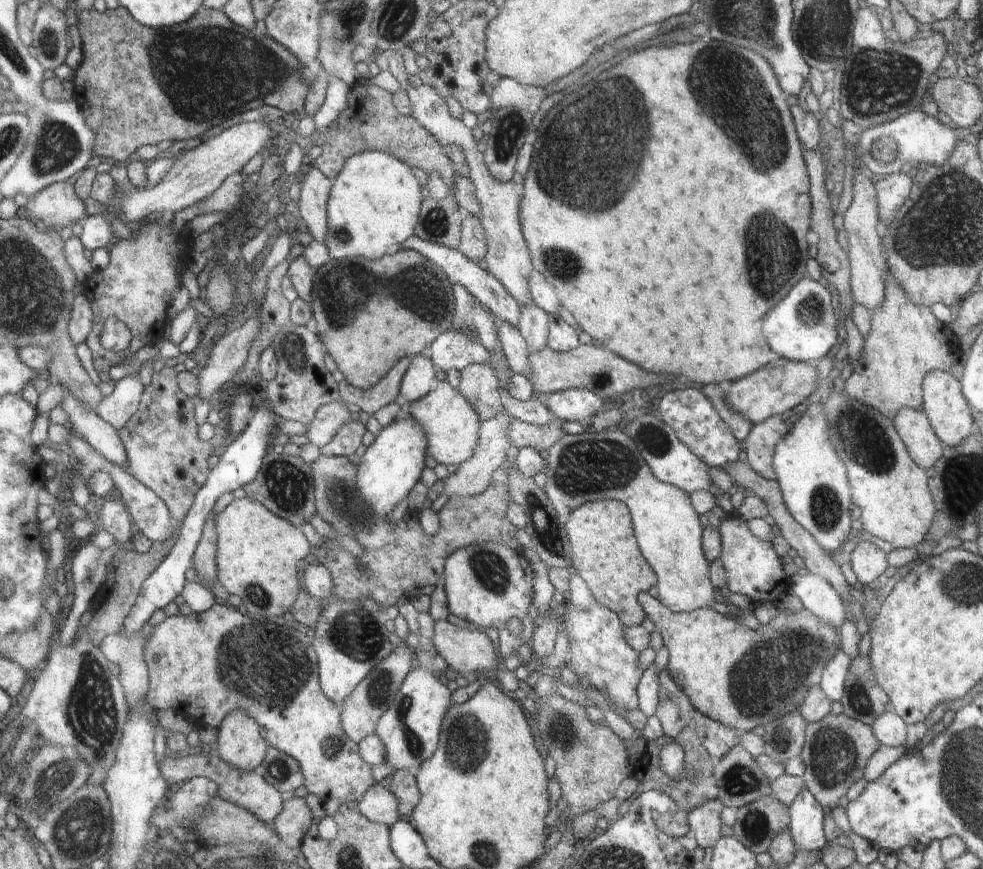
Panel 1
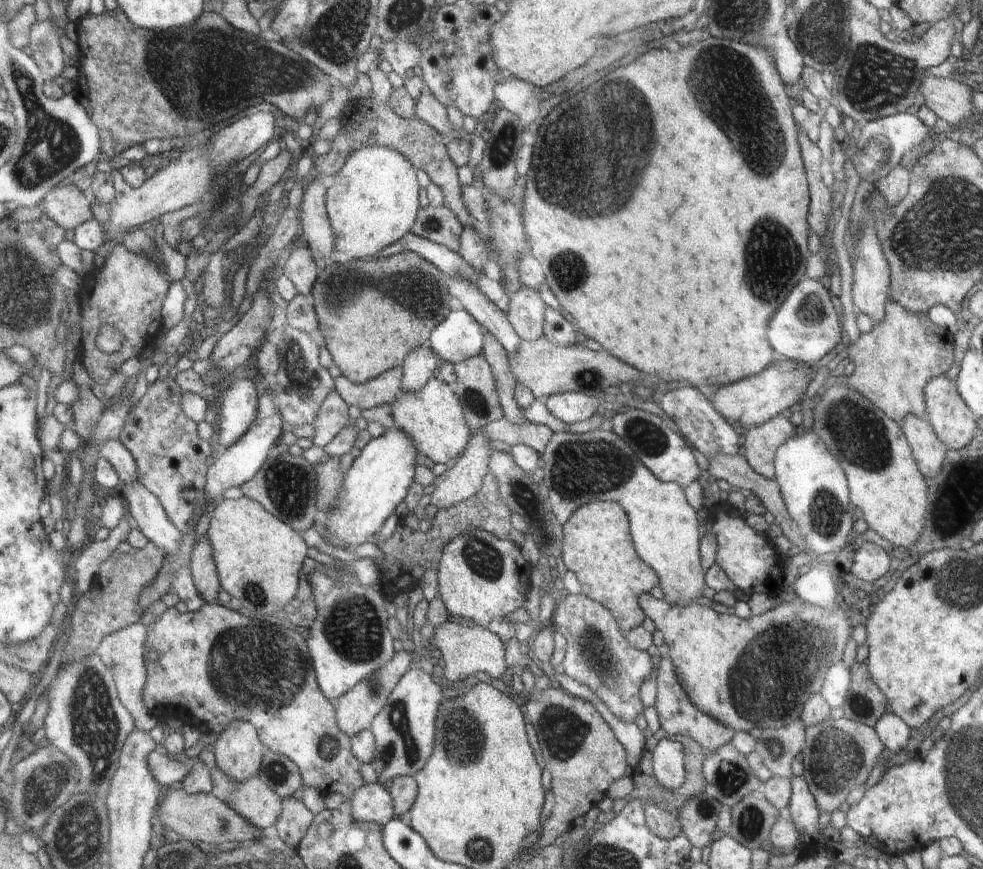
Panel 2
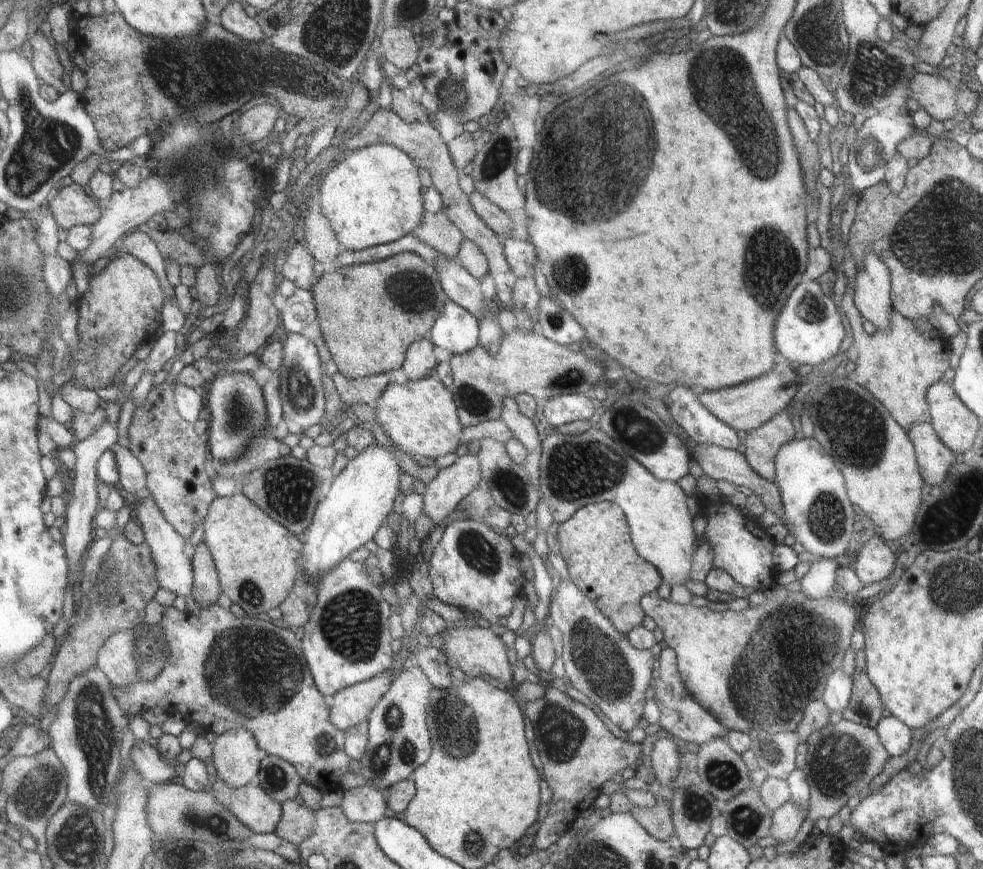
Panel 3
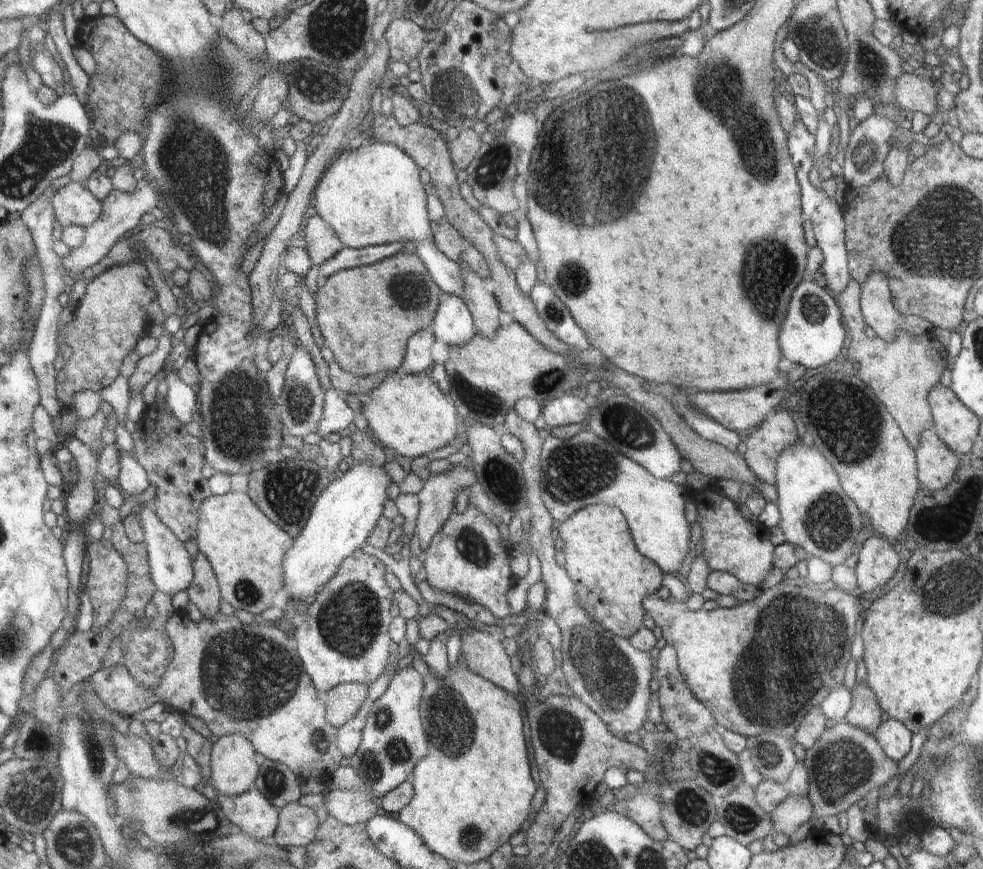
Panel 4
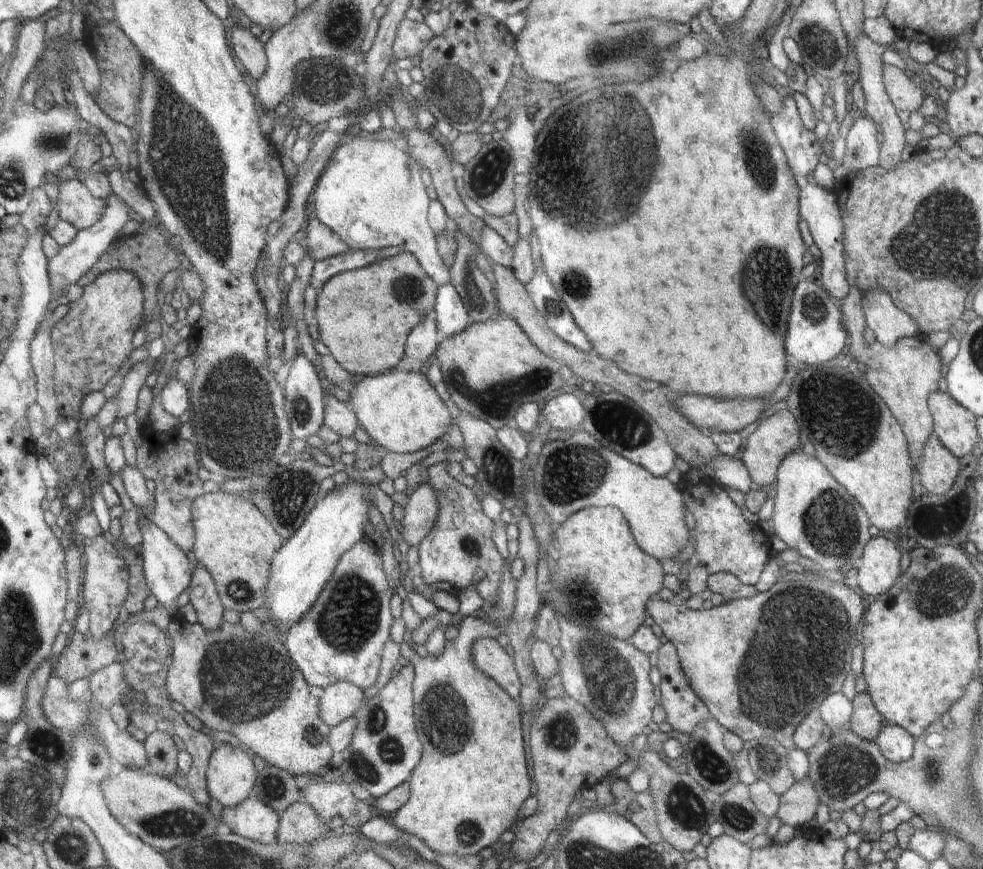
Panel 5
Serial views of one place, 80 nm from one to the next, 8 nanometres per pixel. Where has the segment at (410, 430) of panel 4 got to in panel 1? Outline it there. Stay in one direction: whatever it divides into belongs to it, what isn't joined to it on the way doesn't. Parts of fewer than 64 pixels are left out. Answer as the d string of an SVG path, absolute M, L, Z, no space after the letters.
M447 380L436 382L427 396L408 408L408 415L411 415L427 434L428 453L437 463L446 467L450 464L458 466L475 455L482 422L471 402L467 401Z

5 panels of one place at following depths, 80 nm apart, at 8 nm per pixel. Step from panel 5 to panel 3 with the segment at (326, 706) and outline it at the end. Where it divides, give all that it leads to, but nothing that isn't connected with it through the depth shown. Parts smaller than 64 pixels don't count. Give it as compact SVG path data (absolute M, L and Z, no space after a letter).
M388 669L384 676L375 676L361 683L343 688L332 696L331 721L336 728L347 732L357 724L367 722L379 700L388 692L398 674Z

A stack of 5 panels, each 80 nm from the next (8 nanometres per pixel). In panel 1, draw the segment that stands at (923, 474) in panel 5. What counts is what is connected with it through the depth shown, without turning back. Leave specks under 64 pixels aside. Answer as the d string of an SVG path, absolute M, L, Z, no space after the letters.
M906 408L898 412L898 415L894 418L894 424L898 434L902 436L902 440L906 442L910 456L914 458L916 465L920 468L924 468L924 471L928 471L928 468L940 458L942 450L942 442L938 440L938 434L934 434L934 430L931 428L930 418L927 414L920 409Z

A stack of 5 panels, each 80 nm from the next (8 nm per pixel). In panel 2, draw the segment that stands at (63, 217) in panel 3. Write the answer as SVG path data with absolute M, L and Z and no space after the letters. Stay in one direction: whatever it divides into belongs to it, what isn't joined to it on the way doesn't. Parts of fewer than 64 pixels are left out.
M62 186L46 196L38 212L46 212L50 219L68 230L94 218L90 207L92 198L77 186Z

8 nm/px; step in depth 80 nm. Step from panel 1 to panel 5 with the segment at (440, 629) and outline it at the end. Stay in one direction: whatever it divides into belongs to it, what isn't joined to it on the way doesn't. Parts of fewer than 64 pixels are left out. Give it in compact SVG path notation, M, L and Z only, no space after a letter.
M496 639L476 640L473 646L474 664L496 681L516 700L521 693L521 684L515 669L513 658Z

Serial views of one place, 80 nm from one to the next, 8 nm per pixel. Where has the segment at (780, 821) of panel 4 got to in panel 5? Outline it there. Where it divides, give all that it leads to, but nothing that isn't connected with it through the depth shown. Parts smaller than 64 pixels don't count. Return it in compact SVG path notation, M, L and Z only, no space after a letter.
M796 781L779 796L779 807L775 816L783 824L797 828L814 819L818 805L821 804L811 781Z

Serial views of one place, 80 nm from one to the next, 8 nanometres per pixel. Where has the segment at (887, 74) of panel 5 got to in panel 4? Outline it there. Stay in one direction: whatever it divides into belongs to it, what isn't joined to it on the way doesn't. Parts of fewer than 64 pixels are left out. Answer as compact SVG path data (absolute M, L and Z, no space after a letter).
M903 73L895 87L895 100L906 112L921 112L932 116L942 113L937 108L938 92L938 86L932 76Z

